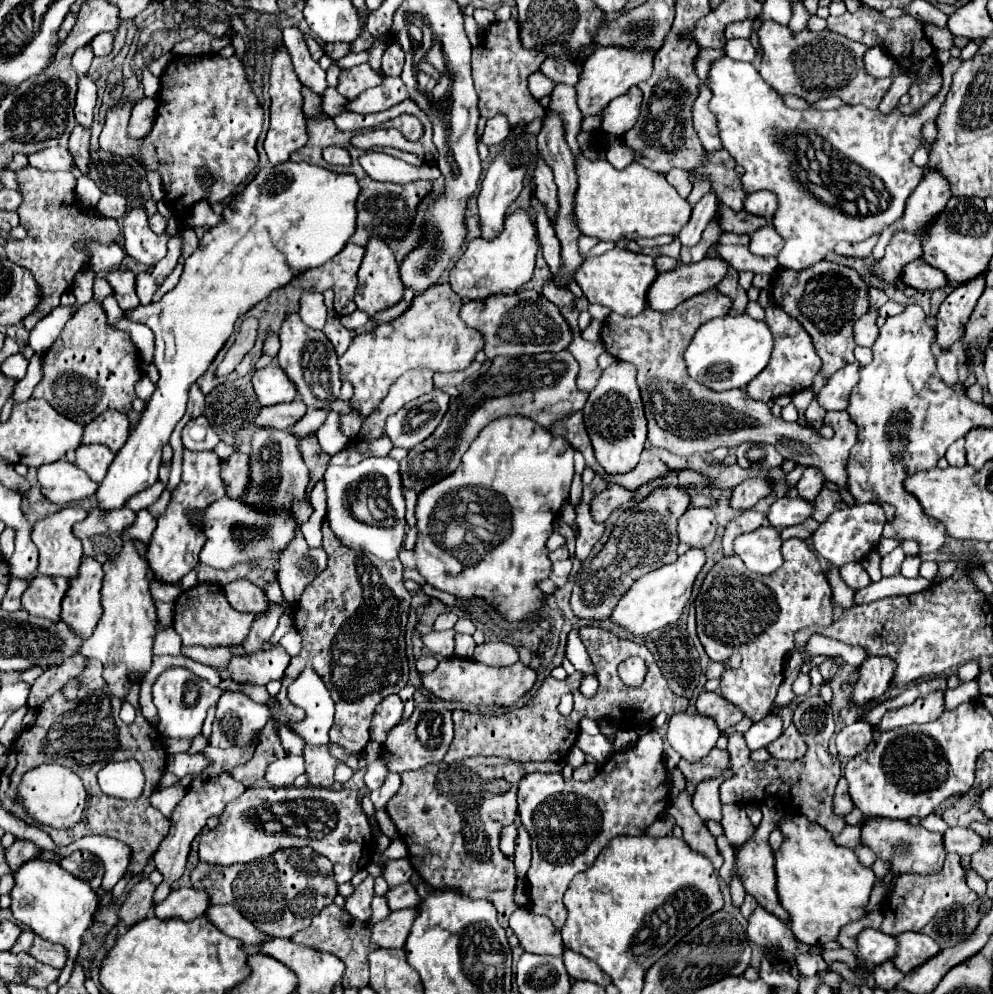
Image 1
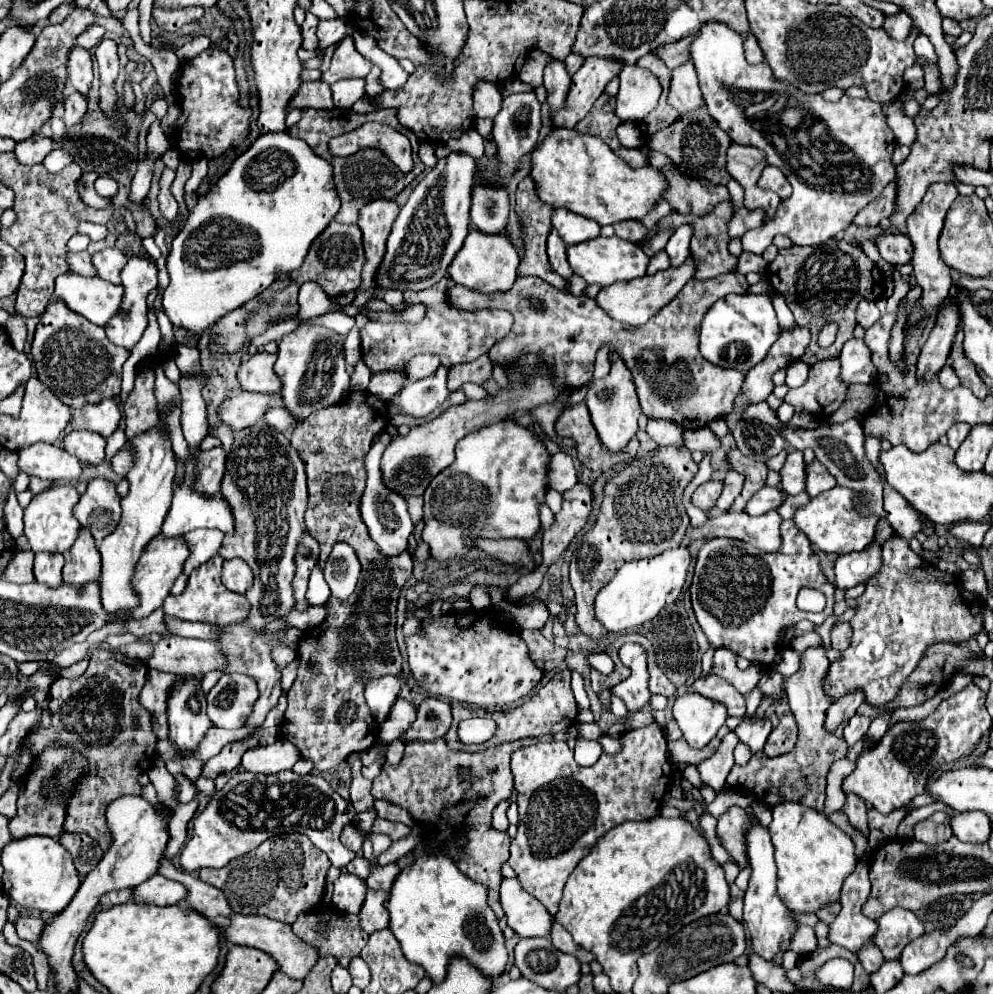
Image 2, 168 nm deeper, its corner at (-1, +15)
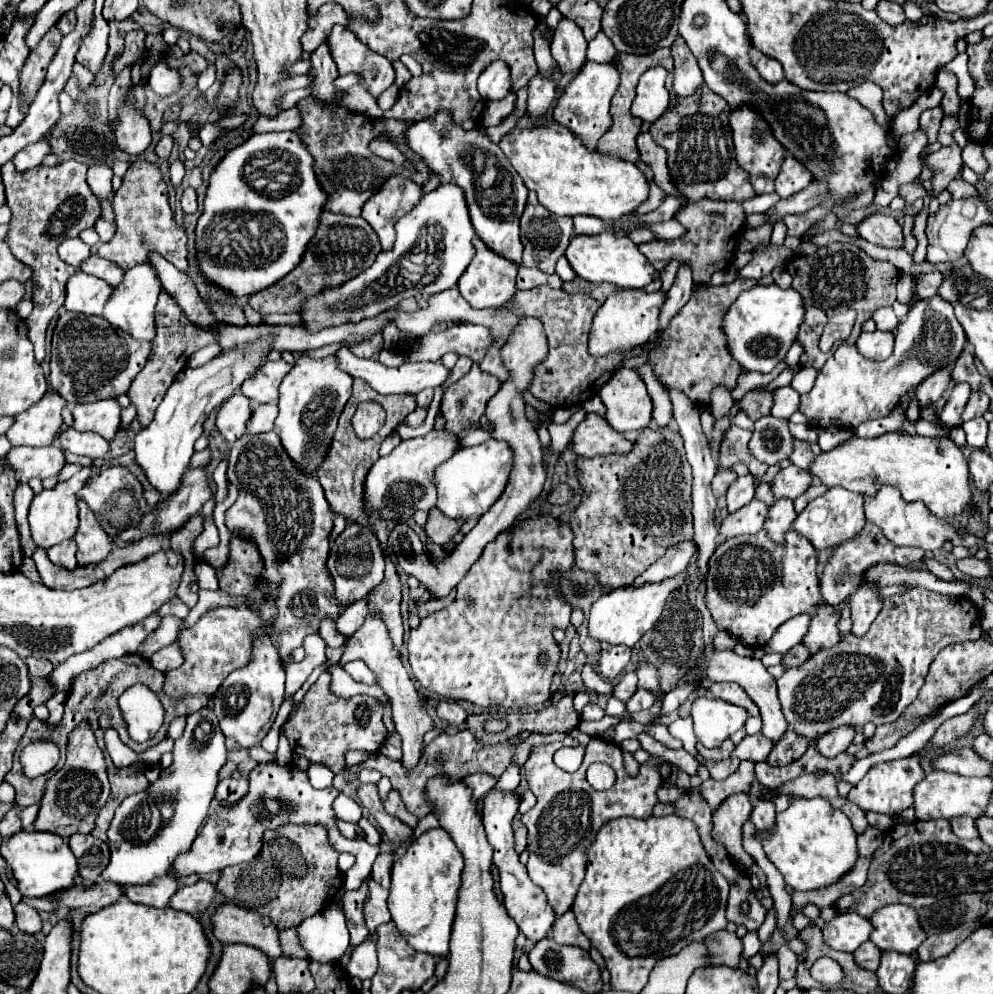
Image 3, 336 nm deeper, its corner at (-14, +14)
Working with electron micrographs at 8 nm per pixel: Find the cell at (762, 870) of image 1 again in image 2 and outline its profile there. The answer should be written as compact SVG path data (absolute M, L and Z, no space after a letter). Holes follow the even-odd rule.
M731 807L719 817L717 823L717 837L727 853L735 859L739 869L749 865L749 857L745 853L745 833L755 825L755 821L747 815L741 807Z

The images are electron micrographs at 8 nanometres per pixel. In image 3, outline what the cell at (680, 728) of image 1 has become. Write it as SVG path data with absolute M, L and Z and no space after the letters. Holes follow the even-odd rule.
M702 696L692 704L692 720L698 742L702 742L706 748L716 748L730 734L744 728L748 714L734 704Z

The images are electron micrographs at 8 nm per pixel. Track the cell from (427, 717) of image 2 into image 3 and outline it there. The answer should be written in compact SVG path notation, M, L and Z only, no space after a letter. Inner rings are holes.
M440 700L436 710L438 710L438 716L442 720L446 720L448 724L454 724L454 726L464 724L466 716L468 716L468 712L458 702L454 702L454 700Z

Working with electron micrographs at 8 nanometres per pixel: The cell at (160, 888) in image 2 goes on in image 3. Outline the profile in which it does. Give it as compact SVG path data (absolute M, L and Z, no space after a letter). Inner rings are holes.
M156 878L154 882L142 884L142 886L124 886L124 896L130 902L154 906L154 908L166 908L172 894L178 890L176 878Z

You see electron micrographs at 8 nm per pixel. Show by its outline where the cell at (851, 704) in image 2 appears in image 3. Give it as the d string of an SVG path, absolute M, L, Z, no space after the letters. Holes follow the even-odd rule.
M852 726L834 728L816 740L816 750L822 752L822 756L826 756L826 758L834 758L836 754L844 752L850 746L854 736L856 736L856 732Z

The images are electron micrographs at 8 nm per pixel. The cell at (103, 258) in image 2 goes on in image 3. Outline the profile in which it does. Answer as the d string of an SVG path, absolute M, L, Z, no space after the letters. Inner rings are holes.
M88 256L80 266L78 270L86 272L86 274L92 274L92 276L98 276L102 278L104 282L108 282L110 286L118 286L118 282L122 282L124 278L124 272L120 266L116 266L114 262L110 260L104 260L100 256Z

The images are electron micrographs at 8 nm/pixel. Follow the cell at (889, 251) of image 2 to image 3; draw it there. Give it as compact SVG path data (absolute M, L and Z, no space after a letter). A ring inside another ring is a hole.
M882 212L870 214L856 228L858 228L858 234L872 244L878 244L878 246L884 246L884 248L904 244L902 226L890 214L882 214Z

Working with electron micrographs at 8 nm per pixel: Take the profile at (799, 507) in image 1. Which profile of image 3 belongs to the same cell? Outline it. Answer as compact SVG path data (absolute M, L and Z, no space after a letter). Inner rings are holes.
M752 500L750 504L742 506L742 510L736 510L732 514L728 514L718 528L718 534L722 538L756 534L756 532L762 530L766 514L768 514L768 506L760 500Z

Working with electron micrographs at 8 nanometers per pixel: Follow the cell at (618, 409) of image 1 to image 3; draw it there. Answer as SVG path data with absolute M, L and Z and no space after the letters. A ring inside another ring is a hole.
M620 368L614 372L610 382L606 382L600 390L600 398L606 406L606 420L608 424L618 430L618 432L628 432L628 430L642 430L648 426L652 418L652 400L646 392L646 386L636 370Z

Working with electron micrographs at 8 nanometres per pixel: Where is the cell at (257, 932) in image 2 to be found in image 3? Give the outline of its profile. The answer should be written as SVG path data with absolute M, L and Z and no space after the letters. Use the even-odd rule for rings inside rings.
M220 904L214 908L210 916L212 932L222 944L248 944L270 958L282 956L282 948L278 942L278 928L270 922L270 918L248 912L234 904Z

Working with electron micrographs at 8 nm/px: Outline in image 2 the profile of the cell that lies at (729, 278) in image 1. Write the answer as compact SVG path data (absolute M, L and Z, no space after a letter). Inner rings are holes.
M719 203L715 207L713 213L709 215L703 215L703 217L695 217L695 215L681 215L681 213L671 213L669 217L661 219L659 227L657 229L651 229L647 237L653 237L657 231L661 229L669 229L669 227L679 227L683 223L693 223L695 225L695 233L691 237L691 255L695 259L695 265L697 265L697 273L695 273L695 279L713 279L717 275L725 275L725 273L733 273L735 267L737 267L737 261L739 257L737 255L731 255L727 245L729 245L729 235L727 235L727 223L733 215L733 205L731 203Z

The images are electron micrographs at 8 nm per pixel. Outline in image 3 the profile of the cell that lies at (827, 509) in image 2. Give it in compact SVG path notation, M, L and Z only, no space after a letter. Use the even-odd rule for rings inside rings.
M830 488L824 496L812 500L794 520L794 530L810 540L810 544L816 550L834 548L850 538L854 538L866 524L864 510L862 510L864 498L860 494L842 490L842 488Z

